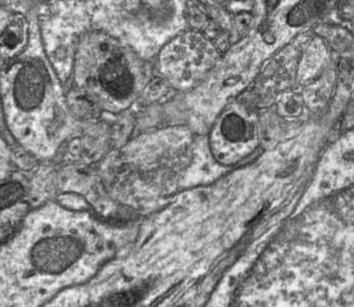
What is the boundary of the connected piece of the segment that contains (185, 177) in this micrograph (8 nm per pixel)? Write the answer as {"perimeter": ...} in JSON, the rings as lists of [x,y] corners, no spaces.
{"perimeter":[[[195,135],[192,144],[192,161],[179,177],[179,191],[210,185],[224,175],[253,162],[263,151],[258,146],[251,154],[234,165],[225,166],[214,158],[210,149],[209,136]]]}

